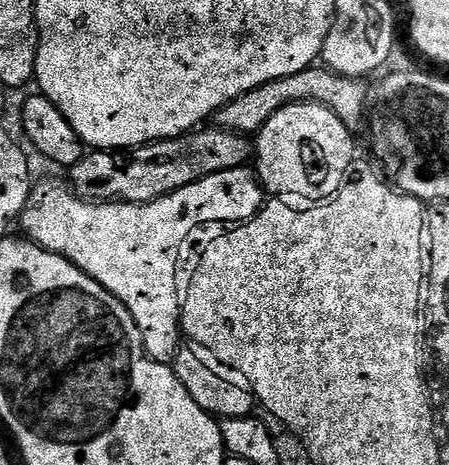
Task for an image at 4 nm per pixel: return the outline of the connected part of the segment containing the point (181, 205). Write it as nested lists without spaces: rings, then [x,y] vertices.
[[[243,166],[240,168],[233,168],[232,170],[224,170],[220,174],[208,174],[208,178],[200,178],[200,182],[192,182],[192,186],[184,186],[180,190],[176,190],[175,192],[169,192],[166,196],[161,196],[160,198],[156,198],[152,202],[144,202],[143,204],[123,204],[121,202],[95,202],[93,200],[84,200],[82,197],[78,196],[76,193],[74,193],[73,188],[70,187],[69,183],[65,179],[62,180],[42,180],[33,185],[30,189],[30,197],[28,198],[28,202],[24,206],[24,210],[22,211],[22,215],[20,217],[20,225],[22,224],[22,228],[24,231],[25,239],[32,241],[33,244],[40,245],[41,248],[44,250],[48,250],[49,252],[55,252],[58,256],[64,257],[65,260],[71,260],[72,263],[74,263],[80,270],[84,270],[87,272],[89,276],[92,277],[93,280],[96,282],[100,282],[100,286],[104,286],[106,289],[111,292],[115,298],[118,299],[120,303],[126,309],[128,310],[128,314],[132,314],[132,318],[136,322],[136,326],[140,330],[140,334],[142,335],[142,341],[144,342],[144,346],[146,347],[146,352],[151,356],[153,360],[156,362],[160,362],[161,364],[169,364],[173,365],[174,359],[178,356],[178,349],[183,347],[184,344],[184,337],[182,334],[182,296],[180,295],[180,284],[178,288],[178,259],[181,258],[182,252],[184,256],[184,249],[187,247],[188,241],[190,239],[190,235],[192,234],[192,229],[194,229],[195,224],[202,223],[203,221],[207,220],[216,220],[220,222],[221,220],[225,220],[226,218],[229,218],[229,220],[242,220],[242,216],[250,216],[250,212],[254,212],[254,208],[257,208],[259,205],[259,200],[262,200],[262,195],[258,192],[258,186],[260,184],[260,181],[257,178],[257,175],[253,171],[249,172],[249,167]]]

